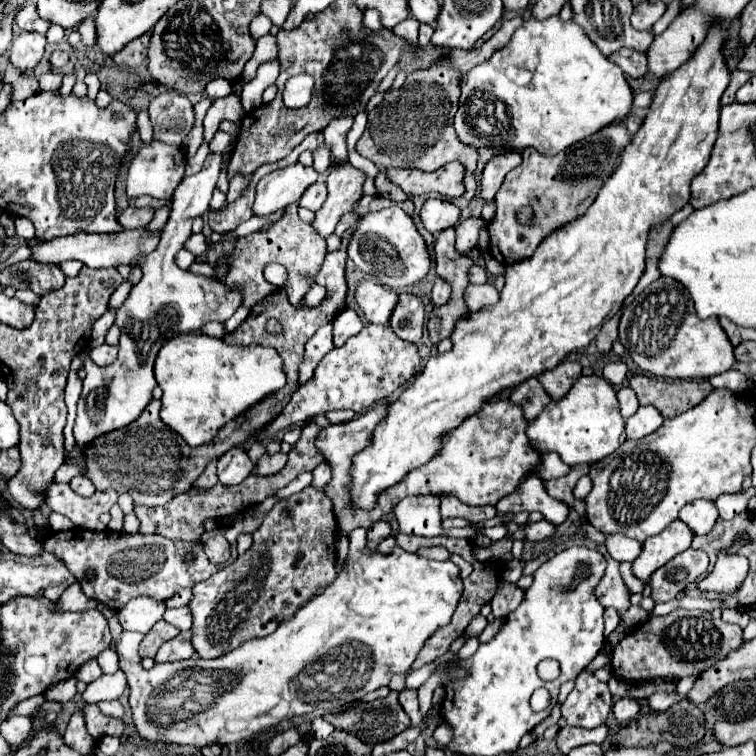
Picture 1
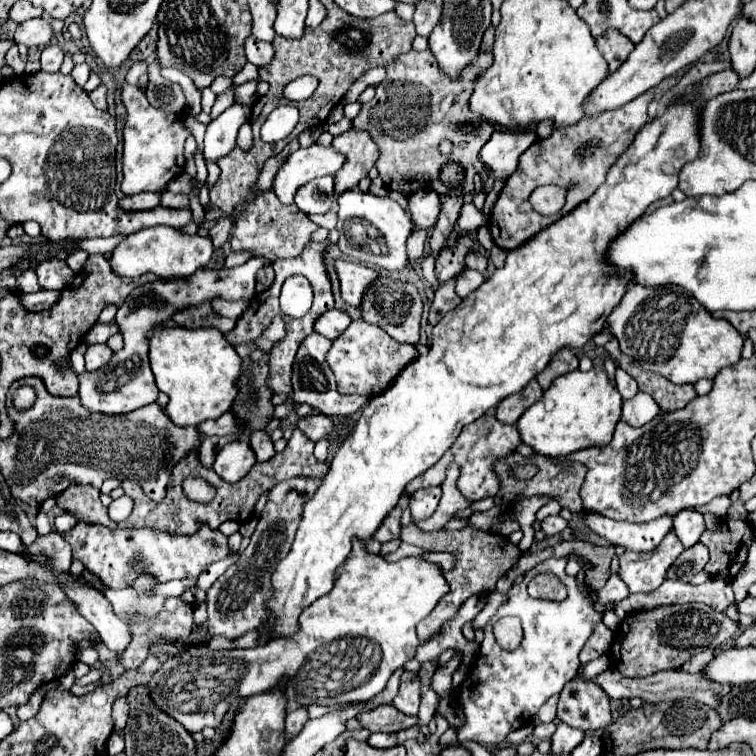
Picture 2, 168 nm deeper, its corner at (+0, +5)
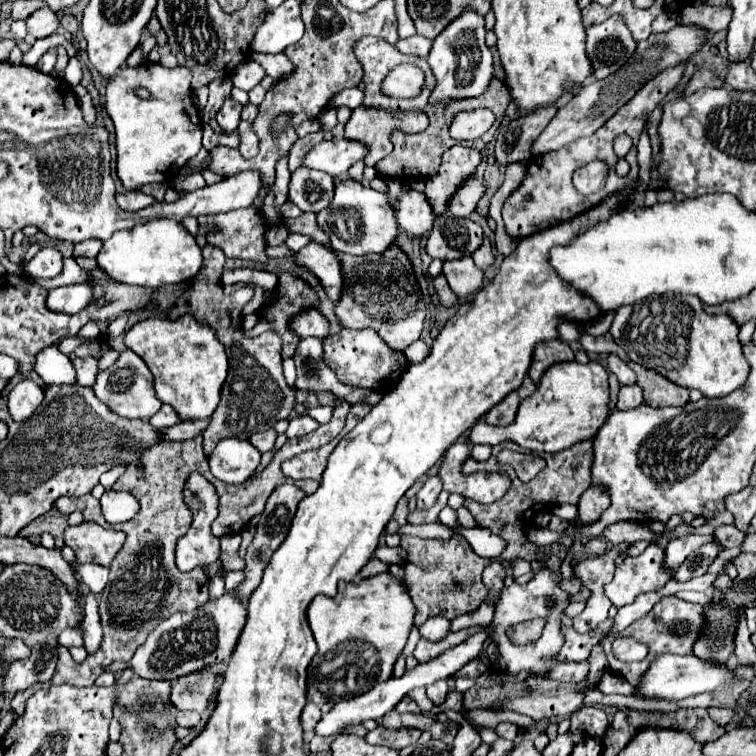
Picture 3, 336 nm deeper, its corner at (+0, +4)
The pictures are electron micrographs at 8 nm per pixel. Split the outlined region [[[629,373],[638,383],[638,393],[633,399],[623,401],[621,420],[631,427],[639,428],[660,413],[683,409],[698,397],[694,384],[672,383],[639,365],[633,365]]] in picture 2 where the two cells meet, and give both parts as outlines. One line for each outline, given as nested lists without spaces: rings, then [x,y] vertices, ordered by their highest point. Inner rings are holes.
[[[633,365],[629,373],[638,383],[638,392],[651,395],[659,405],[661,413],[683,409],[689,401],[698,397],[694,384],[678,385],[672,383],[666,377],[641,369],[639,365]]]
[[[638,392],[633,399],[623,401],[621,420],[631,427],[639,428],[660,413],[659,405],[651,395]]]

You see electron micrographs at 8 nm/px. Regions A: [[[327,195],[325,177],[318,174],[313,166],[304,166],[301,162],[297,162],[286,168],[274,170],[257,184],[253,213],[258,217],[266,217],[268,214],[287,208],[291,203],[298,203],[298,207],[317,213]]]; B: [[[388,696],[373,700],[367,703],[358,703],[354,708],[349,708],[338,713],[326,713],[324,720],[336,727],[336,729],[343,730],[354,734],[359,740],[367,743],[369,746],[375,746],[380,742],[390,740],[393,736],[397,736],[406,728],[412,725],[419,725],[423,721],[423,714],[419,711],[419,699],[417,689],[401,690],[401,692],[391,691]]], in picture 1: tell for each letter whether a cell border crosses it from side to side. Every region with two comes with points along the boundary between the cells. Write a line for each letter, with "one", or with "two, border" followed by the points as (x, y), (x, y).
A: two, border (321, 178), (317, 179), (300, 196), (298, 203)
B: two, border (398, 693), (399, 705), (411, 725)

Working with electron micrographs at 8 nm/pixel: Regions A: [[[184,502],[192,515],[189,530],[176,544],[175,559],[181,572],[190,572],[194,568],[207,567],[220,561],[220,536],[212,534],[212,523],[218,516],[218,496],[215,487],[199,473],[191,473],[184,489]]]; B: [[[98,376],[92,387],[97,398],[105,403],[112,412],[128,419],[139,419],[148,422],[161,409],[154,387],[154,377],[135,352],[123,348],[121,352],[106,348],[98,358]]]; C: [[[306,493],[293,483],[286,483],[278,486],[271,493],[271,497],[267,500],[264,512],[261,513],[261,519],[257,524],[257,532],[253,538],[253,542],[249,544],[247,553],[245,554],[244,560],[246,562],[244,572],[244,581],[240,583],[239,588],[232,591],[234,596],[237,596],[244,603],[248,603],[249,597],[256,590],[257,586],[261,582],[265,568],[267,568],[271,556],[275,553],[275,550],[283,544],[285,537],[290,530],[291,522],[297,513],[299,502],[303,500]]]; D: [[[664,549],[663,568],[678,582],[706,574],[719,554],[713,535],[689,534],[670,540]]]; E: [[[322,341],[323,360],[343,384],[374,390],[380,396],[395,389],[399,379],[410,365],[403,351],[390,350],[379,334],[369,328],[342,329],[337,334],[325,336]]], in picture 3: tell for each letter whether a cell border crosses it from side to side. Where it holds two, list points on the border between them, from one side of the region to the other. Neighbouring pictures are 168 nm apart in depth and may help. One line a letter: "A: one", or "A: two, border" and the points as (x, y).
A: one
B: two, border (120, 352), (109, 367), (98, 373)
C: one
D: two, border (713, 539), (711, 538), (699, 545), (679, 566), (674, 576)
E: one

